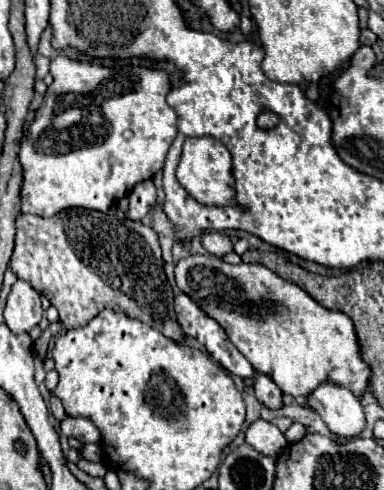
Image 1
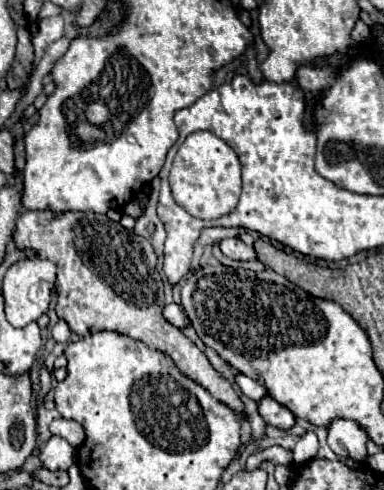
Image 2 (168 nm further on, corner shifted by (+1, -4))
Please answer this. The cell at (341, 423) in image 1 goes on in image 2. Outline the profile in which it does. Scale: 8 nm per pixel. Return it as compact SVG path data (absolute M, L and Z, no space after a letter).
M335 420L329 426L329 448L341 456L351 458L357 468L367 468L367 434L351 420Z

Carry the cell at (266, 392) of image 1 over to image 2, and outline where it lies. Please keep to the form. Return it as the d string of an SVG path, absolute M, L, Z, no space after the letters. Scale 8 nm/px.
M265 396L259 402L259 414L269 426L275 426L275 428L281 428L281 430L289 430L295 424L293 412L287 410L285 406L281 406L279 402L275 402L271 396Z

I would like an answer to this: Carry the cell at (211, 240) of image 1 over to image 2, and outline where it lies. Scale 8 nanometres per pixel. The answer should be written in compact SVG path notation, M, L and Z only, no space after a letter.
M225 238L225 240L221 240L221 252L223 252L227 258L241 260L241 262L257 260L255 248L243 244L239 238Z

